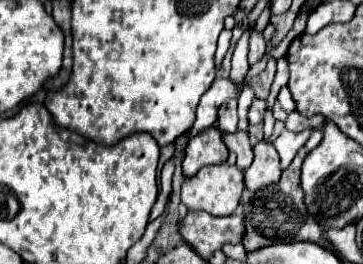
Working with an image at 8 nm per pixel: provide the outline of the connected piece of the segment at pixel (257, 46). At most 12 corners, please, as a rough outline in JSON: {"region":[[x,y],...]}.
{"region":[[252,32],[248,62],[256,64],[266,54],[262,34]]}

